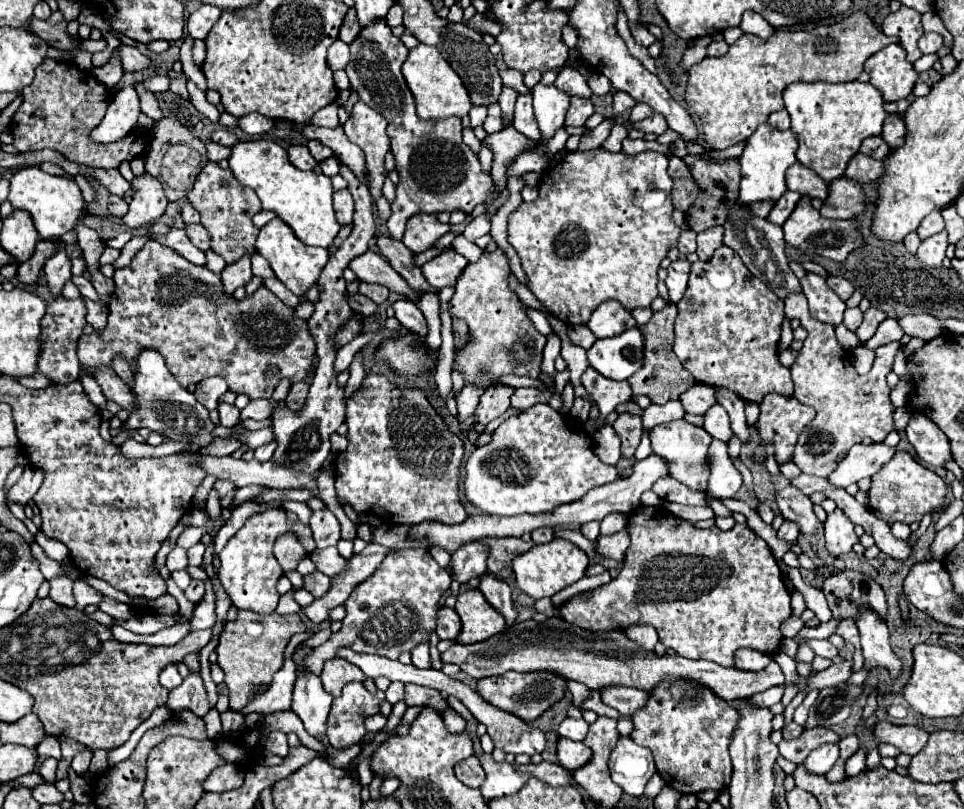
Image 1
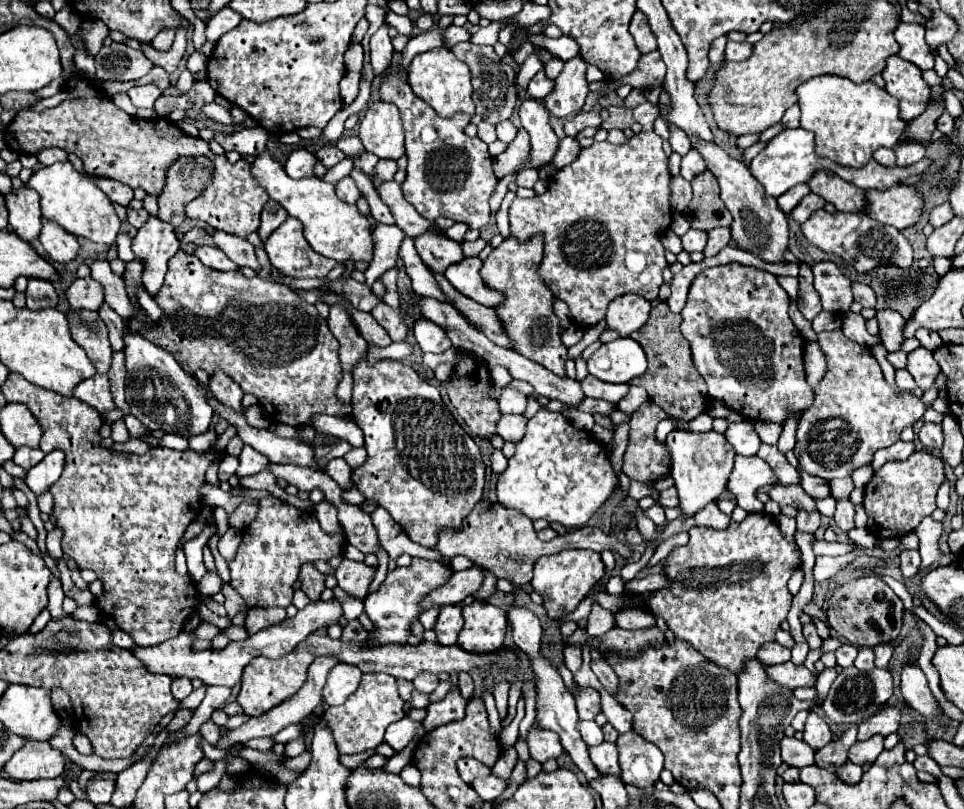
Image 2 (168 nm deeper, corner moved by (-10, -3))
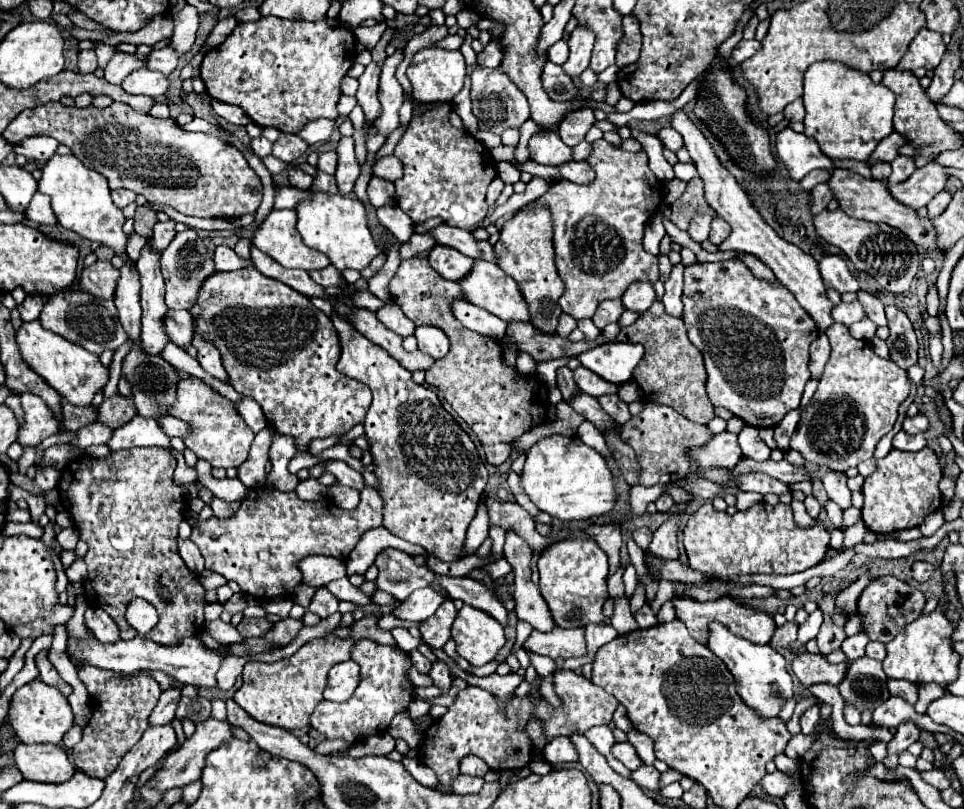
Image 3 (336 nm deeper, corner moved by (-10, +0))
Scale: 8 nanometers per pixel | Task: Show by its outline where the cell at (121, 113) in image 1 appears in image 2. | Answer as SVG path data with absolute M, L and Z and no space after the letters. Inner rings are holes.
M142 85L142 87L132 87L128 91L128 97L132 99L132 105L138 109L152 109L160 93L162 91L156 85Z

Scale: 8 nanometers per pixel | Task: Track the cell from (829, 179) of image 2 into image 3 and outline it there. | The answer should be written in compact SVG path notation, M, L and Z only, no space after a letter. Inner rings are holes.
M834 170L832 178L828 180L832 192L834 192L834 198L840 202L840 208L850 214L852 218L862 218L862 220L870 220L870 222L884 222L884 224L890 224L898 230L902 230L916 246L922 246L924 250L932 252L932 250L942 250L938 246L938 236L936 236L936 230L934 230L934 224L932 220L926 216L926 218L920 218L916 214L916 210L910 210L908 206L902 206L900 202L896 202L890 192L888 192L888 186L884 186L884 182L880 180L872 180L872 178L864 178L856 172L850 172L850 170Z

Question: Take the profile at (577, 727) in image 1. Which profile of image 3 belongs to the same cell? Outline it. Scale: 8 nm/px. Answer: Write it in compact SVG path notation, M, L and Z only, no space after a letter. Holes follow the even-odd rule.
M594 726L594 728L590 728L584 736L586 736L586 738L590 740L590 744L608 760L608 764L620 774L622 762L618 762L618 760L614 758L614 754L612 754L612 746L616 744L616 740L614 740L614 736L612 736L612 730L610 730L608 726Z

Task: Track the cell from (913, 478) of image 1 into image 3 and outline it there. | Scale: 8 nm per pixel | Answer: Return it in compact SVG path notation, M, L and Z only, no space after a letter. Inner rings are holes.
M892 448L882 460L878 460L876 472L870 474L864 482L864 524L874 534L890 534L904 528L920 526L930 512L942 508L942 494L938 490L940 478L942 468L934 450L922 448L920 452L900 452Z

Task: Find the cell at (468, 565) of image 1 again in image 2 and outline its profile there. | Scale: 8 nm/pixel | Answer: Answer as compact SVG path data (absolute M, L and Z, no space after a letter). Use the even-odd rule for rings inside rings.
M472 565L470 569L452 573L450 581L444 583L440 589L432 591L426 601L422 603L424 609L430 609L432 605L454 605L458 601L464 601L468 595L474 595L484 581L484 569L480 565Z

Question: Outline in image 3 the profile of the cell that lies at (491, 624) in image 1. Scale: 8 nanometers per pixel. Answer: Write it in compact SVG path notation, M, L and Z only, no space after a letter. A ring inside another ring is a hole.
M464 606L452 626L452 640L456 642L456 652L466 658L472 666L484 666L486 662L494 660L498 650L504 646L506 638L504 638L504 628L486 612L476 610L472 606Z

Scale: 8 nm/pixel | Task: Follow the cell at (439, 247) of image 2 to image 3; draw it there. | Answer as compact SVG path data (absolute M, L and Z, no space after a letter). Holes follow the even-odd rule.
M434 246L432 252L428 254L428 260L430 260L430 266L446 280L462 280L466 278L466 274L470 274L472 270L472 264L474 260L466 258L464 254L460 254L458 250L452 250L448 246Z

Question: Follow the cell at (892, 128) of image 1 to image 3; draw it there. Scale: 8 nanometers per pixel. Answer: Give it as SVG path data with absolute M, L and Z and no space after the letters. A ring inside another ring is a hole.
M898 156L890 166L892 166L892 174L888 176L888 184L904 182L916 170L914 160L910 156Z

